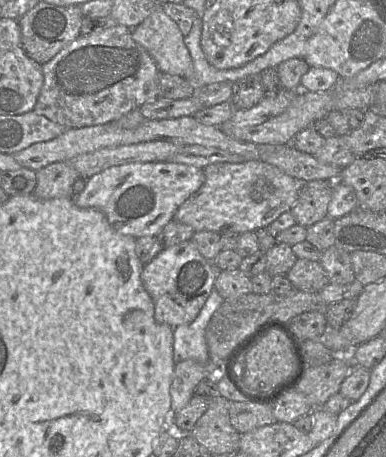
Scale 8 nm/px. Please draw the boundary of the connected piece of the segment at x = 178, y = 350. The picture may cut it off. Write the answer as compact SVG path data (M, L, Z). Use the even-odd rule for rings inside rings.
M213 289L196 319L173 329L173 359L175 363L195 360L208 364L209 352L205 338L206 327L224 299Z

